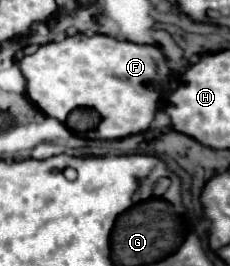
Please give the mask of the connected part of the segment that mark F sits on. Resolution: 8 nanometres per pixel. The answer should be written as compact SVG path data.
M75 35L65 37L63 41L51 41L41 45L35 53L23 55L19 59L19 69L27 83L29 101L47 117L65 121L67 115L77 107L95 109L101 115L99 125L85 133L89 139L121 139L139 131L145 131L157 113L157 101L161 95L161 83L171 75L163 53L155 45L137 45L129 41L117 41L107 35Z

